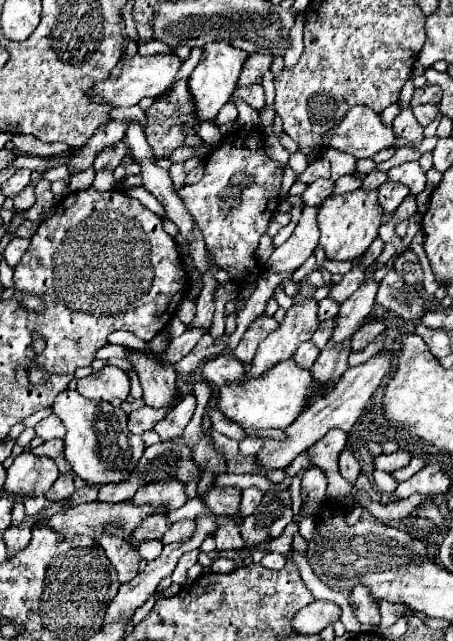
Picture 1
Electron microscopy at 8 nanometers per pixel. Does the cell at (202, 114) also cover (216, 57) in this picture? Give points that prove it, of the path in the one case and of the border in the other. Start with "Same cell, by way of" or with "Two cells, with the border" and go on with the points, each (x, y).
Same cell, by way of (210, 85)

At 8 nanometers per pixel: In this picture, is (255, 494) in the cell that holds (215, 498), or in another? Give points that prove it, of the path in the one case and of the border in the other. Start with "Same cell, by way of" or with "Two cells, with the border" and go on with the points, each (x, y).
Two cells, with the border (237, 517), (238, 508), (241, 504), (242, 491)

